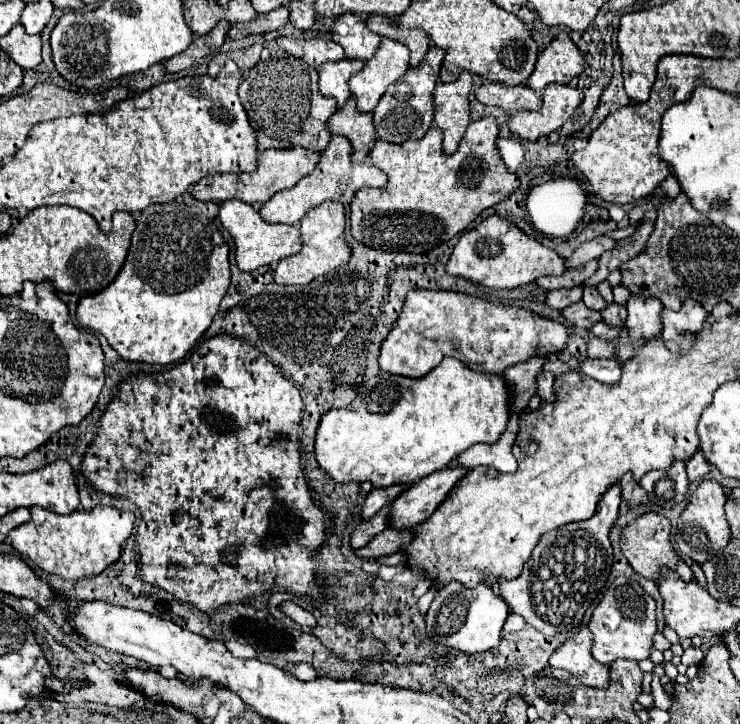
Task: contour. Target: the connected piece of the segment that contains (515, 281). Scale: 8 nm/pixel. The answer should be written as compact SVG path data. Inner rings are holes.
M496 215L468 229L458 239L444 269L448 275L486 285L490 289L516 289L536 281L542 275L562 275L566 271L564 259L558 253L522 233L508 219Z

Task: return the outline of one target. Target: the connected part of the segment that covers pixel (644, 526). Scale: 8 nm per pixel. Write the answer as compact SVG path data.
M646 513L642 517L638 517L634 523L630 523L624 531L622 531L622 553L628 559L628 563L632 565L632 569L652 581L660 579L660 569L662 567L670 567L674 571L678 571L678 575L684 581L692 581L694 573L690 571L690 567L676 555L672 543L670 543L670 521L664 515L658 513Z

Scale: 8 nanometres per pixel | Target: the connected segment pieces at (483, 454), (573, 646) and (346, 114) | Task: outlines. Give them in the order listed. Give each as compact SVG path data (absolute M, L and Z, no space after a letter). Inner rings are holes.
M512 415L508 419L506 431L500 435L500 439L494 445L478 443L476 447L470 447L468 451L464 451L464 455L458 455L450 463L450 467L470 471L474 467L486 465L486 467L494 467L496 471L502 471L502 473L516 471L518 465L512 455L512 443L516 439L516 431L518 431L518 415Z
M582 629L580 633L574 635L574 639L566 641L552 653L550 665L572 673L588 687L604 689L610 683L610 669L602 663L596 663L590 649L592 649L592 633L588 629Z
M350 97L348 103L342 109L338 109L328 121L334 135L344 135L350 139L350 143L354 147L352 159L356 163L362 163L368 157L368 153L376 141L376 129L374 129L372 117L374 117L372 113L358 111L356 99Z

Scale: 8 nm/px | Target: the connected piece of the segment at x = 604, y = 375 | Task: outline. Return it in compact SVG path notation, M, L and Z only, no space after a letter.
M586 359L580 365L580 373L590 375L600 383L616 385L620 381L620 375L622 375L622 365L614 359L602 359L602 361L600 359Z

